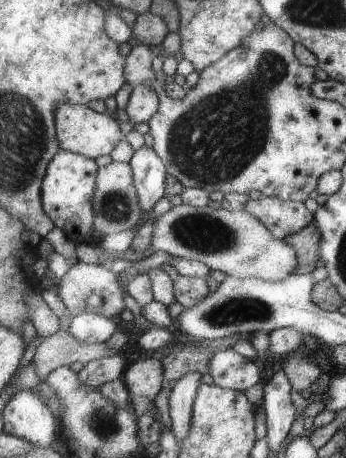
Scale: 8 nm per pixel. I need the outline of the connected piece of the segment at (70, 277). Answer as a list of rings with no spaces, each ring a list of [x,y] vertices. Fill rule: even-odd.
[[[80,261],[72,265],[63,276],[58,285],[58,297],[72,317],[79,315],[79,313],[90,312],[118,318],[123,310],[133,306],[128,297],[128,292],[117,281],[117,275],[111,270],[110,266],[85,264]]]

